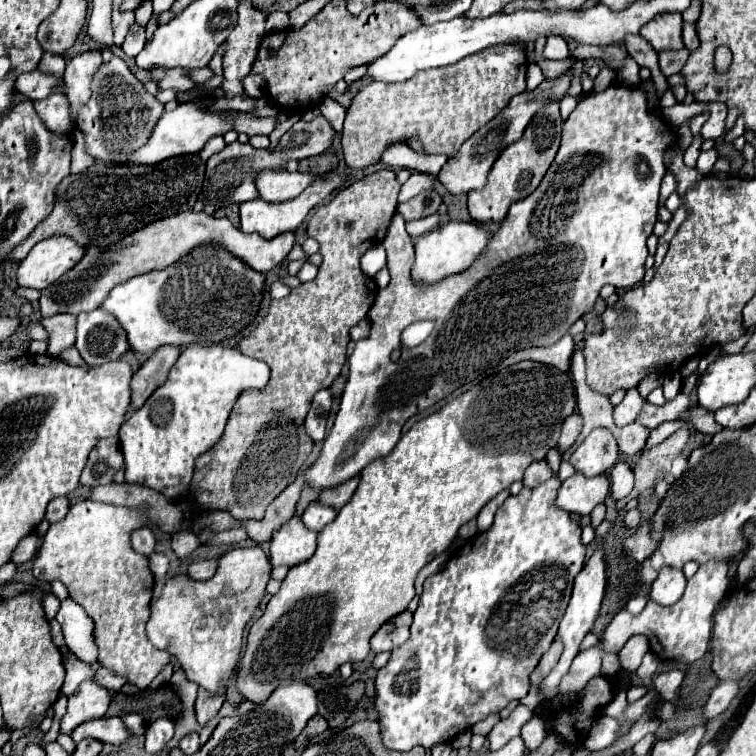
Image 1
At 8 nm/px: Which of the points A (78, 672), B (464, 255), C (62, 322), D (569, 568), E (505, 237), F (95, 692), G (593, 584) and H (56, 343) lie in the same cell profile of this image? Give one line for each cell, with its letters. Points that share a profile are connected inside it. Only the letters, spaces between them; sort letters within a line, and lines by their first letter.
A
B
C H
D
E
F
G

